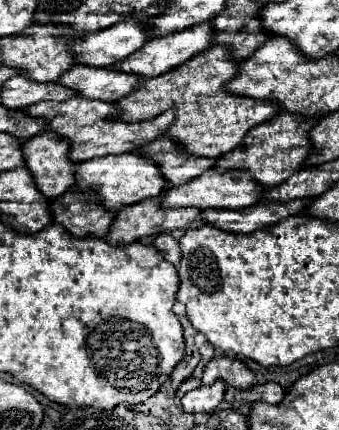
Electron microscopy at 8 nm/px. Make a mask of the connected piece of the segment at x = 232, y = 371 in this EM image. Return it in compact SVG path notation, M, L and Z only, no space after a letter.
M227 356L213 358L205 366L203 384L213 384L215 380L223 380L225 384L241 388L241 390L247 390L251 384L257 384L255 374L241 360L231 360Z

